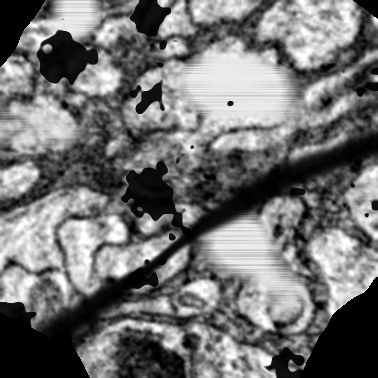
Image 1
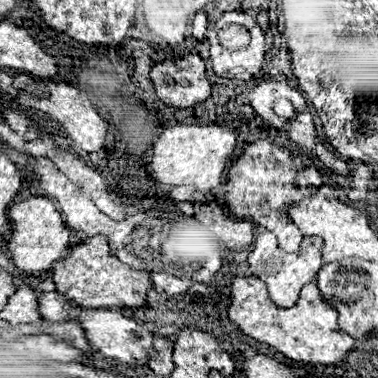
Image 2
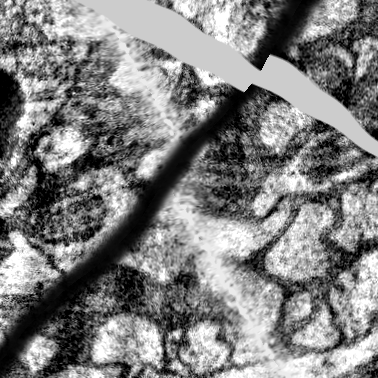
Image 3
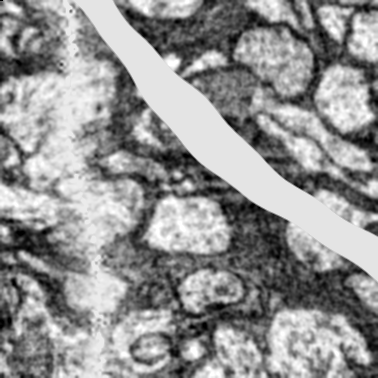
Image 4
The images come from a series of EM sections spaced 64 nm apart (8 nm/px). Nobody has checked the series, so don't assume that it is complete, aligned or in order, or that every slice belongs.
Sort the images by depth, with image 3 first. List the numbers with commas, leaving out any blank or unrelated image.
3, 1, 2, 4

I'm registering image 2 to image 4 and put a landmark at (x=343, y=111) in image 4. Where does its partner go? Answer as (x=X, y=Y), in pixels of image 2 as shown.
(x=36, y=225)

